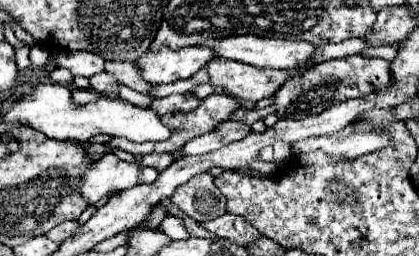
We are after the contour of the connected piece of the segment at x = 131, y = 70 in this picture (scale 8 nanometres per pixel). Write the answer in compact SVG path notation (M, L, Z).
M107 61L107 63L105 63L105 71L107 71L107 73L111 73L111 75L115 75L123 85L127 85L127 87L131 87L131 89L135 89L135 91L139 91L139 93L149 95L149 93L155 89L155 85L153 85L153 83L149 83L149 81L145 81L145 79L143 79L141 69L139 69L135 63Z

